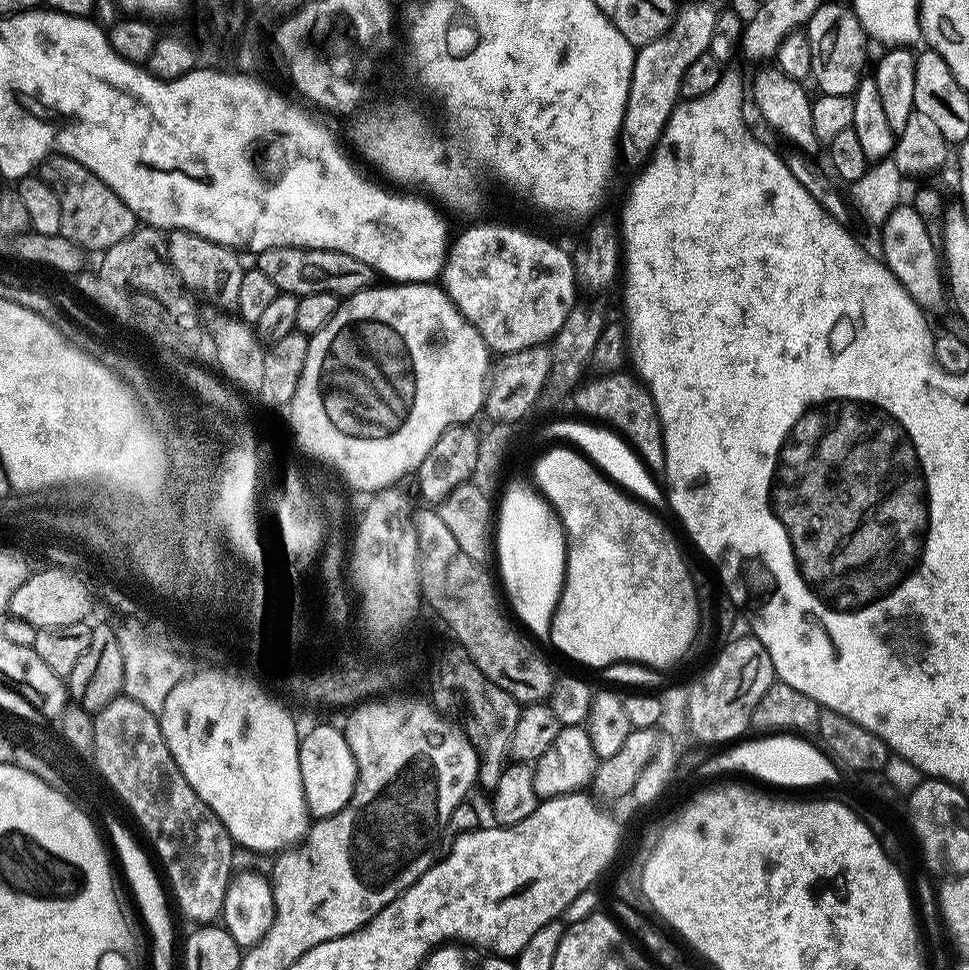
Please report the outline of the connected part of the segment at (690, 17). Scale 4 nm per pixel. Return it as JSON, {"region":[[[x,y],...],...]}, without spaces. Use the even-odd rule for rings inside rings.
{"region":[[[704,4],[681,7],[672,31],[661,39],[643,45],[637,51],[624,120],[620,123],[621,133],[618,137],[618,152],[621,157],[624,155],[626,163],[647,165],[652,153],[656,151],[660,135],[681,99],[682,74],[686,74],[694,58],[709,51],[717,15],[717,9],[707,8]]]}

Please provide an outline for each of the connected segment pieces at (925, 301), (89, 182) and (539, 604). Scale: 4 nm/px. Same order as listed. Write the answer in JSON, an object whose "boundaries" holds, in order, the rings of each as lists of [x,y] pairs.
{"boundaries":[[[[904,202],[896,207],[884,221],[880,232],[880,244],[884,247],[883,263],[898,278],[906,294],[914,303],[925,310],[931,310],[946,300],[946,276],[942,271],[942,256],[938,244],[932,241],[930,225],[912,208],[911,203]]],[[[53,154],[39,165],[38,175],[46,181],[58,194],[62,206],[62,226],[60,235],[66,237],[71,244],[87,250],[89,253],[103,254],[114,242],[122,242],[138,227],[136,215],[114,194],[102,178],[98,178],[82,162],[78,162],[69,156]]],[[[512,484],[505,490],[500,504],[498,500],[498,515],[494,520],[494,560],[500,563],[498,580],[515,619],[537,641],[543,642],[549,639],[552,615],[556,613],[560,590],[564,587],[566,537],[552,505],[529,488]]]]}

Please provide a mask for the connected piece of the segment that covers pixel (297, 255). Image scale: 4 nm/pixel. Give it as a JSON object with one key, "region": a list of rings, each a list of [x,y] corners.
{"region":[[[267,248],[255,257],[254,266],[274,282],[277,292],[299,297],[332,292],[339,298],[347,298],[369,287],[374,279],[373,270],[366,262],[329,248]]]}

